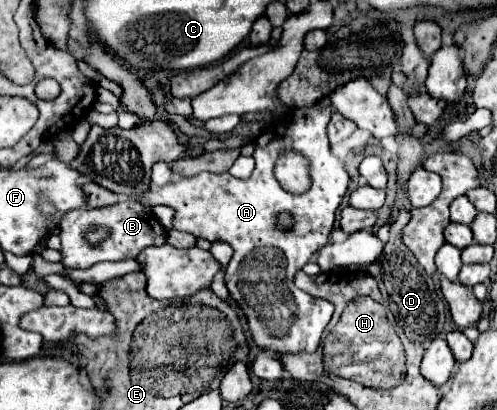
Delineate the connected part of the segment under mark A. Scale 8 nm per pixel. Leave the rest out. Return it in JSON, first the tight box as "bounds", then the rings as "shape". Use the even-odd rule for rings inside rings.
{"bounds":[140,101,344,355],"shape":[[[316,101],[308,107],[290,109],[282,119],[270,121],[256,137],[256,169],[248,179],[238,179],[230,173],[216,175],[204,171],[194,177],[182,177],[168,183],[158,191],[146,191],[140,199],[140,203],[148,207],[172,207],[172,225],[180,231],[232,245],[234,255],[226,267],[226,287],[230,297],[244,309],[254,343],[264,349],[272,349],[278,355],[316,351],[334,313],[334,305],[330,301],[312,297],[294,285],[294,273],[310,261],[312,253],[328,243],[328,235],[336,221],[336,209],[342,203],[340,187],[334,181],[332,169],[344,169],[344,165],[332,155],[326,137],[330,115],[332,107]],[[284,147],[292,147],[294,151],[310,157],[312,189],[302,195],[282,191],[278,181],[272,177],[272,165],[278,151]],[[278,213],[292,215],[295,224],[290,231],[278,231]]]}

